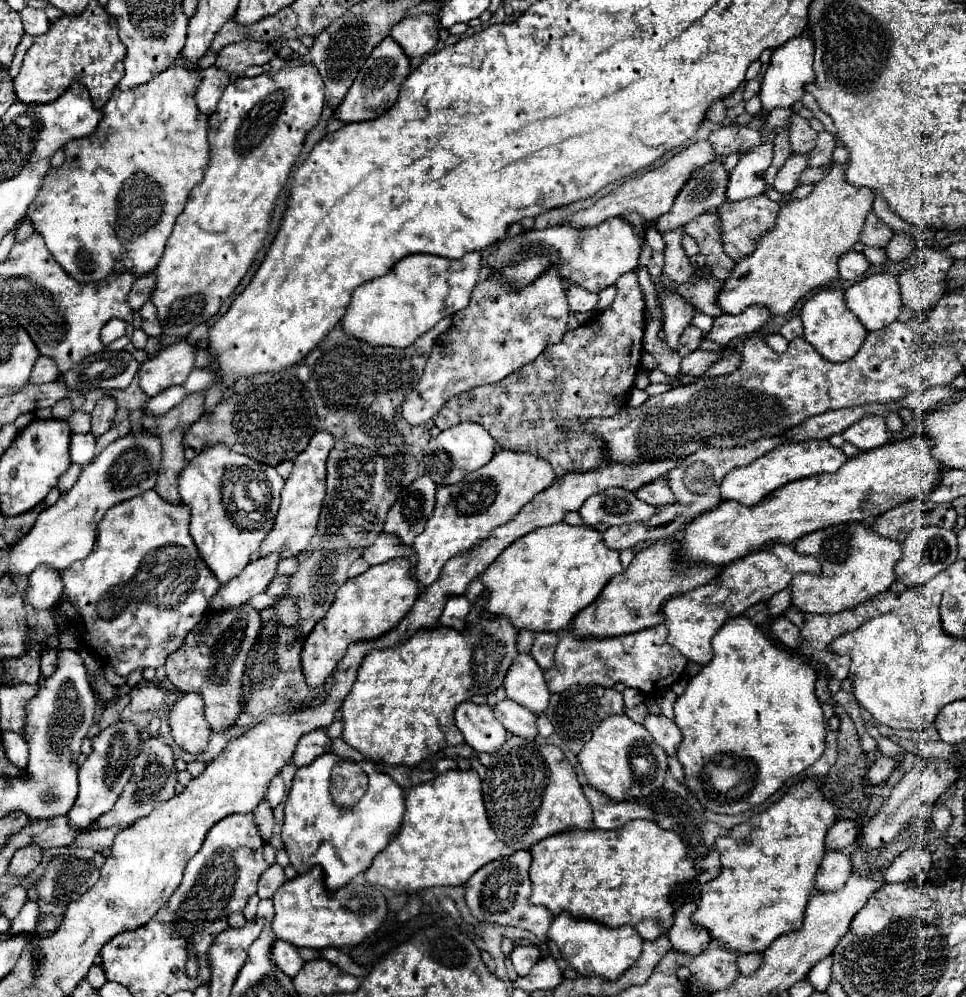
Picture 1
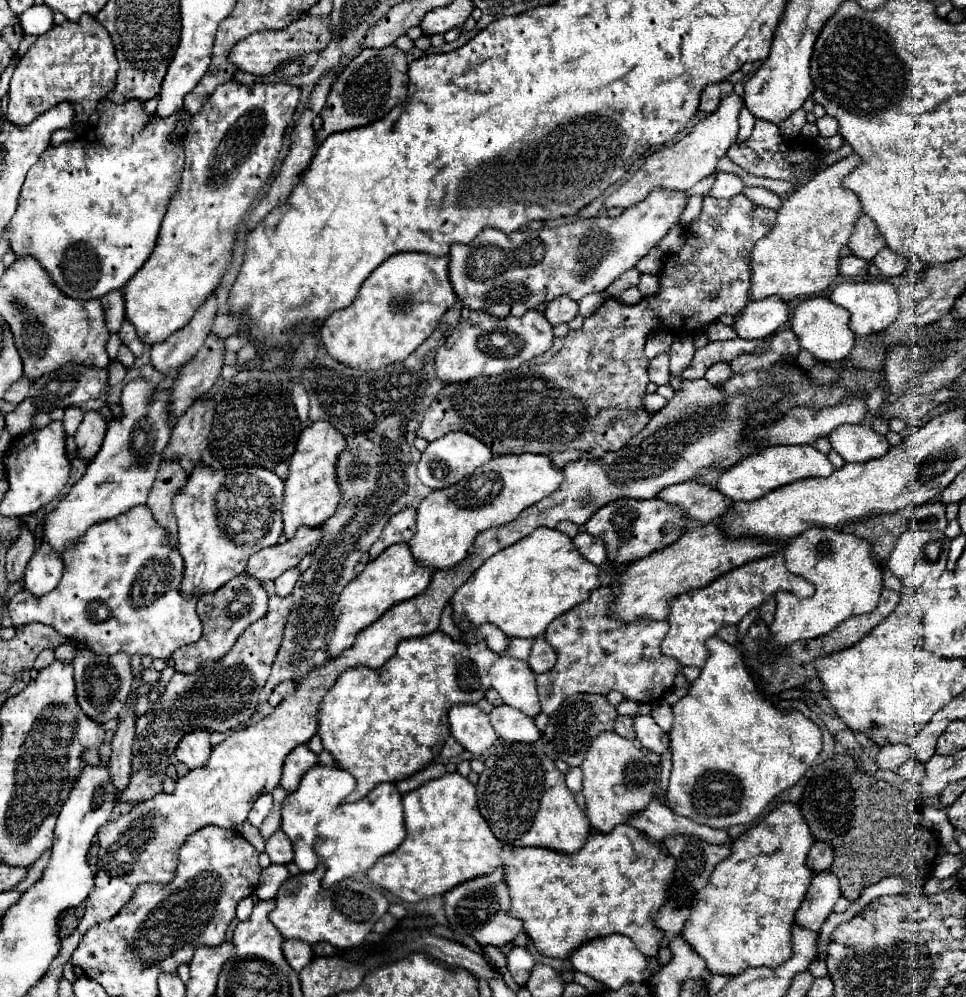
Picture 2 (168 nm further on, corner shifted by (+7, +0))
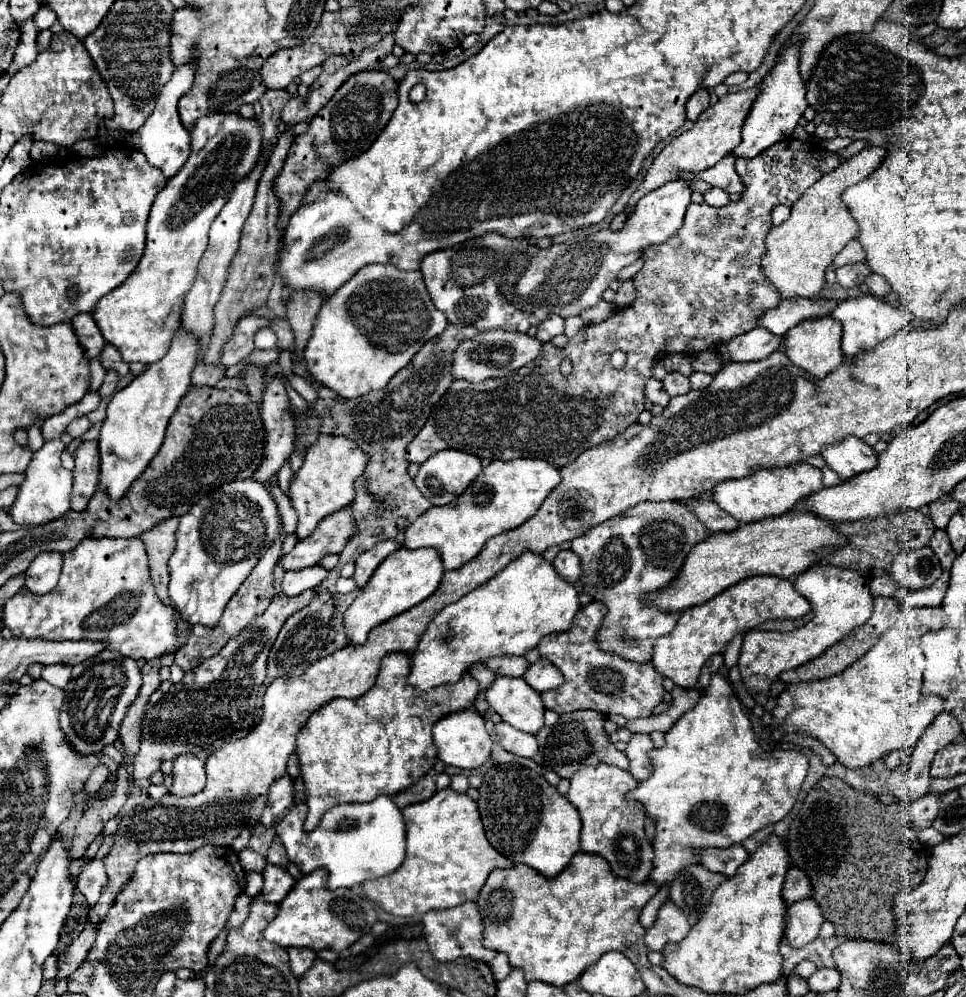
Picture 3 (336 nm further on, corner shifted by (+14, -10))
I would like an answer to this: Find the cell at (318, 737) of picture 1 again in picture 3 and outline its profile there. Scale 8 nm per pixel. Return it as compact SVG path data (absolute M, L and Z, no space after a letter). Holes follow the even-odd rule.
M283 776L273 784L273 790L269 794L269 806L265 806L261 824L265 828L271 828L275 818L285 814L291 806L293 806L293 780L289 776Z

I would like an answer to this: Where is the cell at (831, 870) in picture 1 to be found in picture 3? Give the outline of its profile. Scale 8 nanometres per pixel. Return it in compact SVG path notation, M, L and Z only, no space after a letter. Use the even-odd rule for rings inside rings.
M811 898L789 906L785 916L785 938L789 946L803 948L805 944L813 942L823 922L825 920L821 918L821 908Z

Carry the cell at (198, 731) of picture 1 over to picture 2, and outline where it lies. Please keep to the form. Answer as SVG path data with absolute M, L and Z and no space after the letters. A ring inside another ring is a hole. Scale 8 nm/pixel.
M196 730L196 732L188 732L182 736L174 754L180 762L184 762L192 770L192 768L198 768L200 764L204 764L204 760L208 760L208 756L212 752L210 748L212 748L210 732Z

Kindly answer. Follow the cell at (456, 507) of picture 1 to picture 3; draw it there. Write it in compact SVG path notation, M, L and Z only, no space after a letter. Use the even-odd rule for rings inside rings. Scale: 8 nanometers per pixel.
M515 458L515 460L493 460L471 486L447 506L433 506L421 514L413 526L405 532L405 546L415 548L437 548L443 556L445 570L455 570L473 560L483 544L507 530L521 526L529 520L547 494L561 482L559 468L541 458Z

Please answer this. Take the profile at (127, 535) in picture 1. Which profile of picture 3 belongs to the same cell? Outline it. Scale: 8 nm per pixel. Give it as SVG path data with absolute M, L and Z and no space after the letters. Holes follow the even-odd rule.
M87 538L75 550L63 554L63 572L55 590L39 596L21 588L11 600L7 600L3 620L13 636L45 638L53 642L99 640L107 642L107 648L113 648L133 660L153 660L165 652L173 652L177 638L175 612L169 606L161 604L153 590L147 568L147 554L139 538Z

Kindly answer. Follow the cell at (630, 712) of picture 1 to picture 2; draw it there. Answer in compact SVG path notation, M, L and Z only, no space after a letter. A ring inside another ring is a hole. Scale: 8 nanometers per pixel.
M618 716L614 732L618 732L624 738L632 738L634 740L634 718L632 716Z

